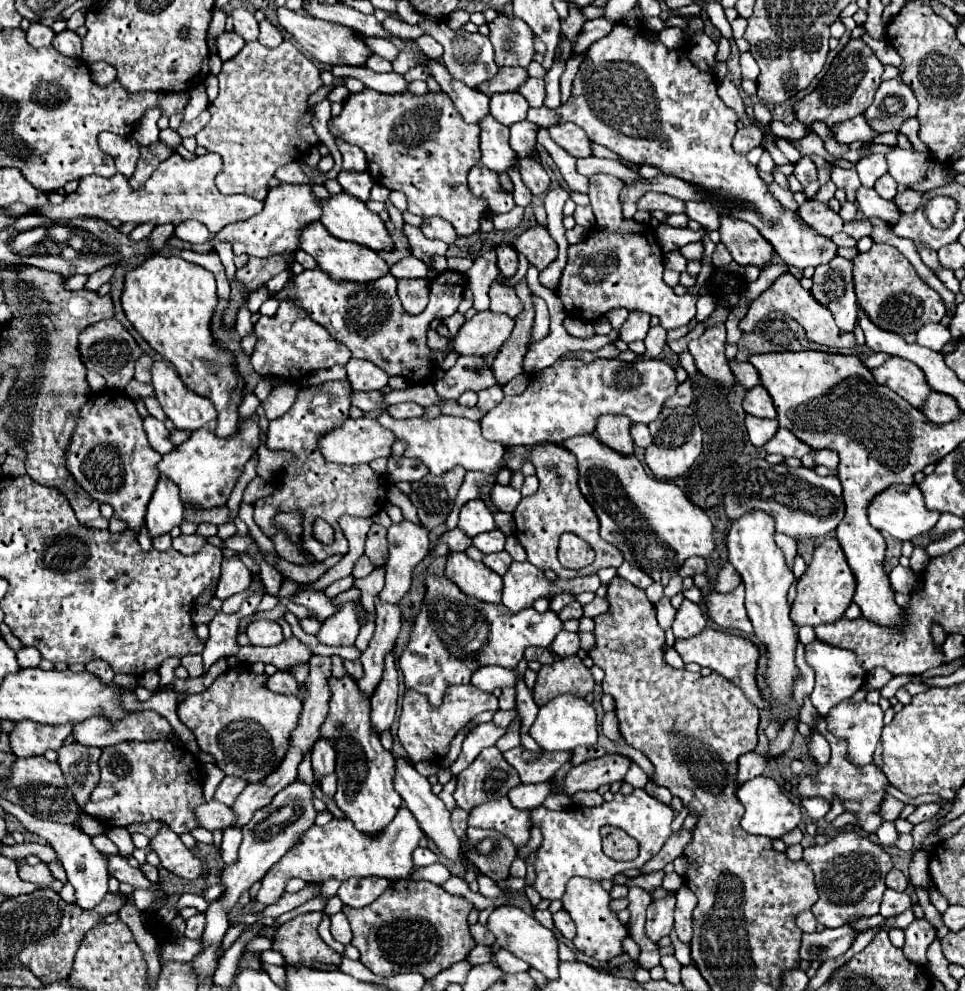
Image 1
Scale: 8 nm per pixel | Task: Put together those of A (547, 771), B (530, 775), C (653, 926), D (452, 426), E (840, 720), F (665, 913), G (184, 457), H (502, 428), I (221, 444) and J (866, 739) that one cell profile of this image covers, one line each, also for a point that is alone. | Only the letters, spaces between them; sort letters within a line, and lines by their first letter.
A B
C F
D
E J
G I
H

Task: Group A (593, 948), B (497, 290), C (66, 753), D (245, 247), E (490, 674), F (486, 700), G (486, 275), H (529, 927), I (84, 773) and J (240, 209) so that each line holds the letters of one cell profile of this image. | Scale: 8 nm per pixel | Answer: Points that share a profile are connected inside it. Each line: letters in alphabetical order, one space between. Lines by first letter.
A
B
C I
D
E
F
G
H
J

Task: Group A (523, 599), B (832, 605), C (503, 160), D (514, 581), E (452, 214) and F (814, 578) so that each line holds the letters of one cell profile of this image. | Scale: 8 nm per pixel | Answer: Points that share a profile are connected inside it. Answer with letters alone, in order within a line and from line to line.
A D
B F
C
E

